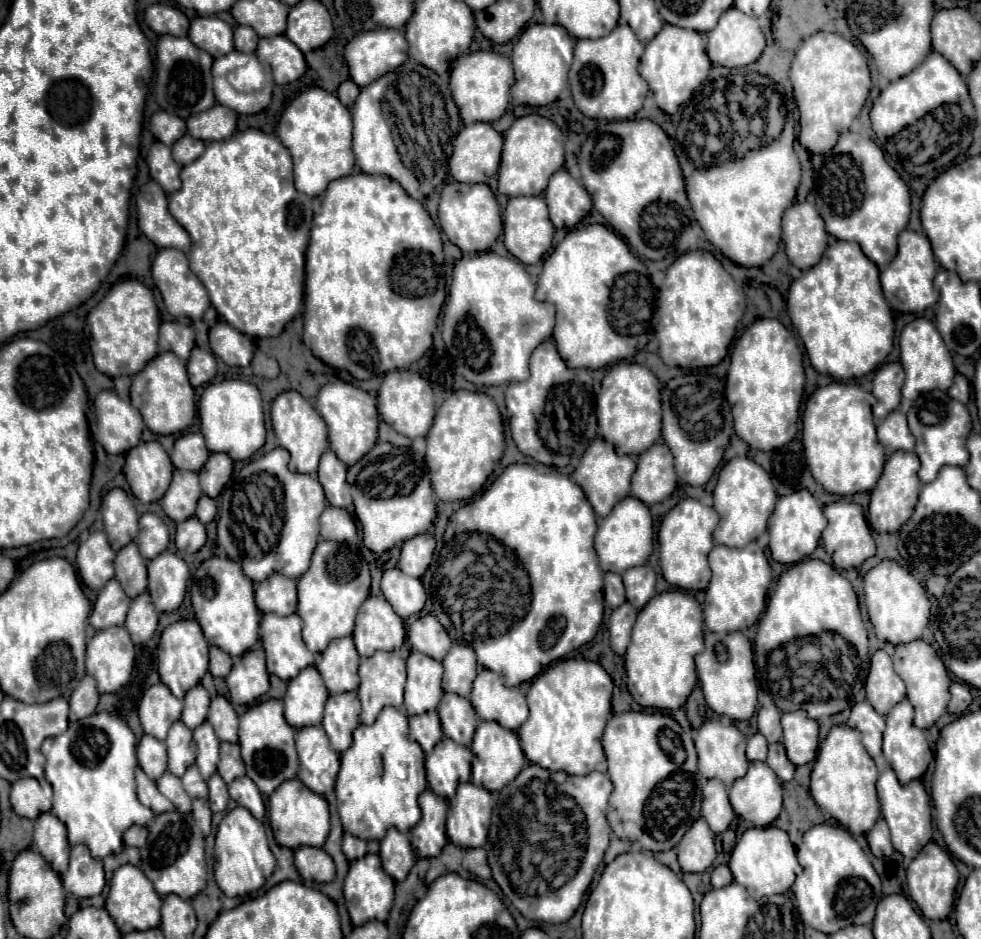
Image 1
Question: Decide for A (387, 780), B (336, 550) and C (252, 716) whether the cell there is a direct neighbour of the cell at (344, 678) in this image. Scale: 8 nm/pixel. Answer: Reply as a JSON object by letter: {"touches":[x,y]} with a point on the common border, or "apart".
{"A":"apart","B":{"touches":[332,640]},"C":"apart"}

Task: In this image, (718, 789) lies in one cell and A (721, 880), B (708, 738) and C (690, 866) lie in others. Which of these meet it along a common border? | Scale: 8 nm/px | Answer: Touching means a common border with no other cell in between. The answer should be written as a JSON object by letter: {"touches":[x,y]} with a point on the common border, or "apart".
{"A":"apart","B":{"touches":[718,780]},"C":{"touches":[708,825]}}

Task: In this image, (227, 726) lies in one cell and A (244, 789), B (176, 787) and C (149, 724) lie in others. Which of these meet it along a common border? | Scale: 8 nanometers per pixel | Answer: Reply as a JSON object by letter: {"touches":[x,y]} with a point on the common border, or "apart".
{"A":"apart","B":"apart","C":"apart"}

